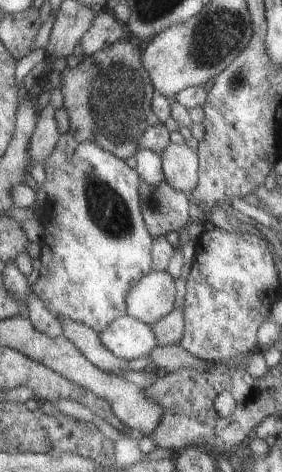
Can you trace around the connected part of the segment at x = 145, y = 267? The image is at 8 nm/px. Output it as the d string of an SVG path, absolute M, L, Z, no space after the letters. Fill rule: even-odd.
M72 132L64 133L58 141L58 146L54 152L48 157L44 163L45 179L38 184L37 188L42 188L46 193L46 200L51 203L53 208L52 220L55 224L54 228L46 228L46 244L42 250L42 276L36 280L33 293L42 298L42 302L46 304L46 308L54 314L57 319L70 318L74 322L81 322L90 328L94 328L99 333L104 332L117 318L126 315L127 296L131 292L132 287L136 286L142 278L146 277L153 271L153 245L155 238L150 234L144 214L142 214L142 204L140 204L140 180L139 171L130 168L124 159L118 158L112 152L104 150L95 142L80 142L72 136Z

